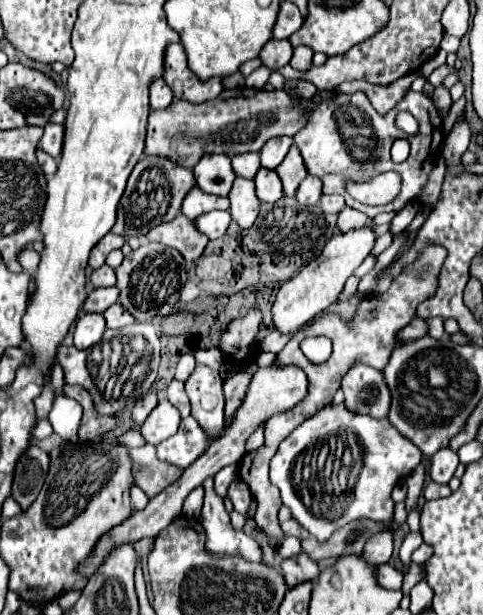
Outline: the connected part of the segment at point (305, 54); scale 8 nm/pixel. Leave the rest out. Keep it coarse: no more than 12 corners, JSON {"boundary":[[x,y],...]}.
{"boundary":[[297,46],[289,66],[301,72],[311,68],[313,50]]}

